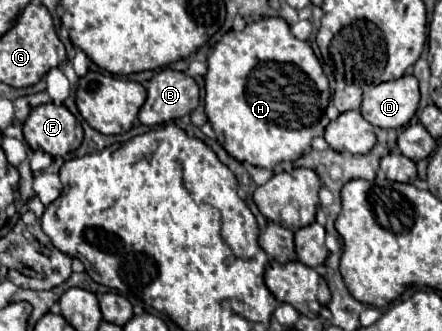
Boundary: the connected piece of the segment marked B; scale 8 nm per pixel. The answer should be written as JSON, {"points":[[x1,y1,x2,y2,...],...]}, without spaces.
{"points":[[166,68,148,82,148,98,138,118,146,126,166,124,190,114,198,106,198,100,200,92,194,78]]}

